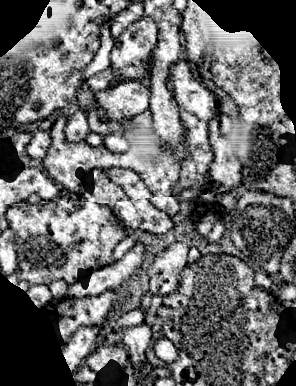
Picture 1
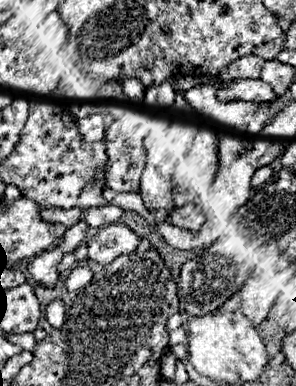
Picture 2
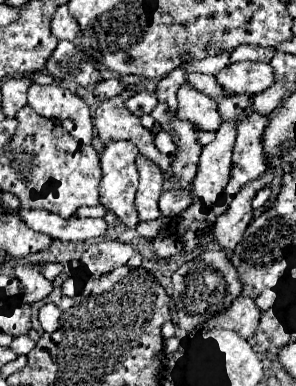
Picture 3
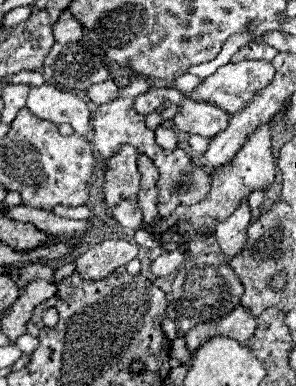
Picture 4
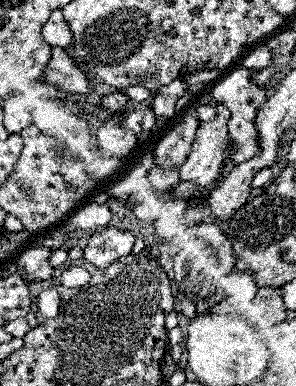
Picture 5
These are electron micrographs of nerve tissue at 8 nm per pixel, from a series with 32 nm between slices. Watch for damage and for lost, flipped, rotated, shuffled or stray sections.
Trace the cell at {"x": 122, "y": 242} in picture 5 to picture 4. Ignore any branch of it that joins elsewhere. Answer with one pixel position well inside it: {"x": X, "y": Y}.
{"x": 109, "y": 256}

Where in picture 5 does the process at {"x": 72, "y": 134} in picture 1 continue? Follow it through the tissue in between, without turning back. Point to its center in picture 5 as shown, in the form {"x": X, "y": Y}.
{"x": 138, "y": 122}

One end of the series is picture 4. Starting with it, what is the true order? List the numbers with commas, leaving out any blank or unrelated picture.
4, 1, 3, 5, 2

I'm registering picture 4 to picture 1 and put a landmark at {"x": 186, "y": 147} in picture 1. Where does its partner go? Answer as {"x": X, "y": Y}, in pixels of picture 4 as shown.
{"x": 215, "y": 189}

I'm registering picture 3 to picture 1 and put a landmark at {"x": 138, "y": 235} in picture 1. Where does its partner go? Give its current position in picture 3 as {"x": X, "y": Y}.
{"x": 105, "y": 212}

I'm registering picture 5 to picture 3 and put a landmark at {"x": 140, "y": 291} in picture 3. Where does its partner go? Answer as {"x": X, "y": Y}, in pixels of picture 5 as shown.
{"x": 144, "y": 281}

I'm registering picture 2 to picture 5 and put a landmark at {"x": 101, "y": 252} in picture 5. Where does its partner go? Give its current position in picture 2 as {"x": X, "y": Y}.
{"x": 105, "y": 248}

